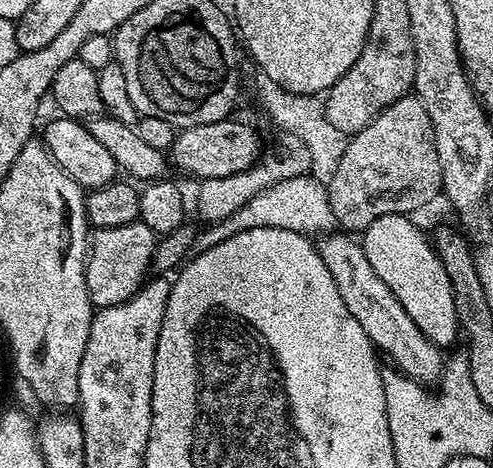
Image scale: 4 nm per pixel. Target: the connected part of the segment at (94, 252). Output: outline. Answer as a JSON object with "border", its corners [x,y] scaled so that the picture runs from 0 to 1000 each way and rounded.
{"border":[[[284,474],[199,487],[187,498],[172,558],[172,592],[191,660],[241,654],[241,645],[258,645],[258,637],[266,637],[286,618],[286,609],[296,605],[304,588],[320,511],[320,498],[308,496],[296,479]]]}

